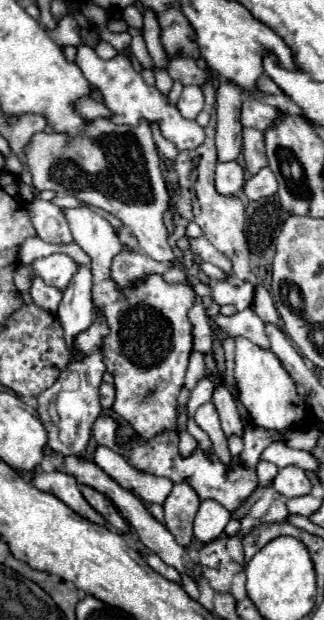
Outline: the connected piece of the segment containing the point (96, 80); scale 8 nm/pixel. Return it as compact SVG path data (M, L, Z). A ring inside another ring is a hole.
M80 45L76 53L76 65L82 69L88 83L100 91L104 105L110 109L110 121L116 125L138 125L140 121L158 123L162 135L172 141L180 151L184 149L196 149L204 141L204 129L196 121L188 121L180 115L180 111L168 103L168 97L158 91L154 85L146 85L142 75L130 65L130 59L126 55L116 55L114 59L100 59L94 49Z

